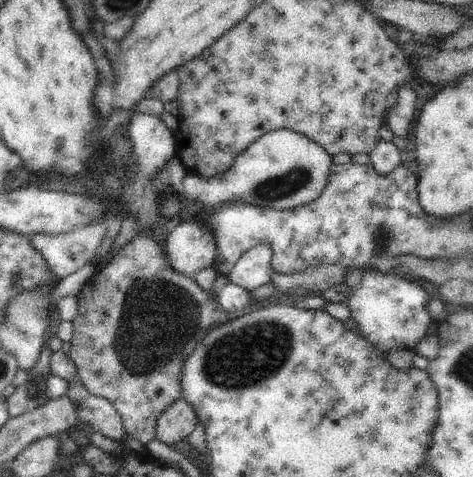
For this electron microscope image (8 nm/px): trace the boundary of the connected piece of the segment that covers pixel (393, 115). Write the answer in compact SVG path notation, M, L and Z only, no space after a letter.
M400 86L397 89L398 97L394 106L387 110L385 124L396 136L406 136L418 117L416 110L416 94L410 88Z

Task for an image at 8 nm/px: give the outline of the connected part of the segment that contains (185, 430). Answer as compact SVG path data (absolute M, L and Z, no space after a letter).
M178 397L158 417L155 437L171 446L189 438L197 426L198 418L195 410L182 397Z

